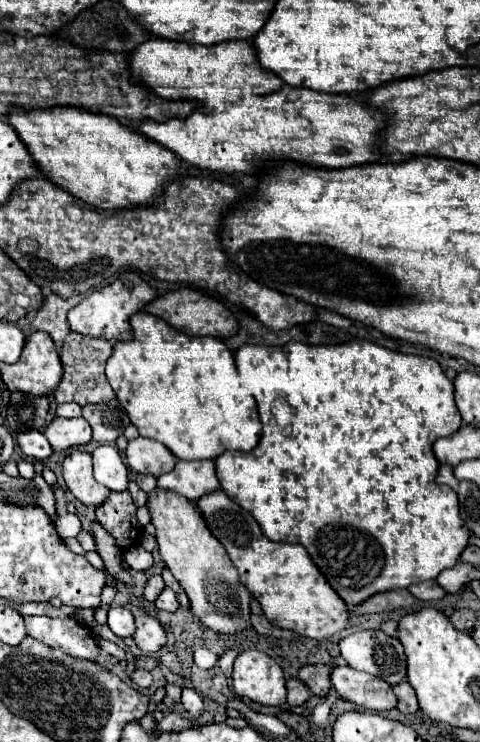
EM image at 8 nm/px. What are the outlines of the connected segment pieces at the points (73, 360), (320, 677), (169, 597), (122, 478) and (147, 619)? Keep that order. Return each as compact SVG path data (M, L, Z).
M71 332L65 338L61 362L69 366L65 366L63 380L55 390L57 404L63 402L79 402L81 406L87 404L89 390L93 388L89 374L97 374L95 366L89 364L105 364L107 358L111 356L111 348L113 344L109 340L83 336L77 332Z
M315 664L315 666L303 666L297 676L299 680L319 698L327 698L327 692L331 688L331 680L329 680L331 668L325 664Z
M165 588L159 598L155 600L155 608L157 610L165 610L165 612L175 612L179 608L179 602L175 598L175 592L171 588Z
M103 444L99 448L95 448L91 452L93 456L93 472L95 472L95 480L103 486L107 486L109 490L121 492L127 490L129 484L129 472L127 466L121 460L121 454L115 446Z
M149 614L137 616L135 626L137 626L137 630L133 634L133 640L143 652L153 654L153 652L157 652L159 648L165 646L165 642L167 642L165 630L153 616L149 616Z

